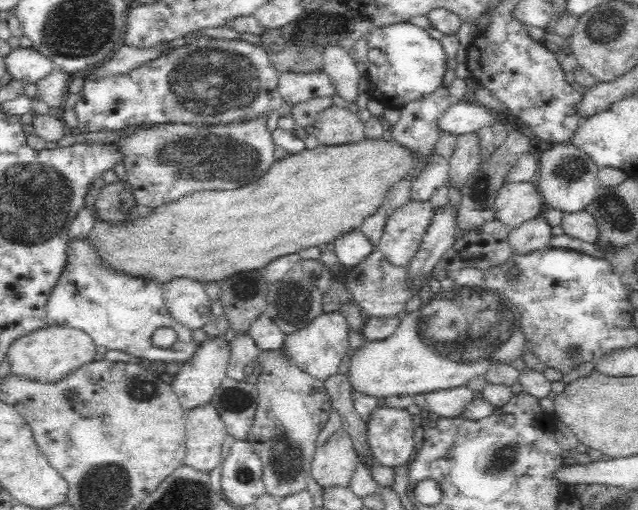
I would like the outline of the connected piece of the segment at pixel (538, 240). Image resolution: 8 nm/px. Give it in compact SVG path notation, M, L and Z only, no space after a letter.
M542 214L526 220L516 228L510 228L509 231L509 243L512 252L516 254L528 254L547 248L552 237L550 223Z

